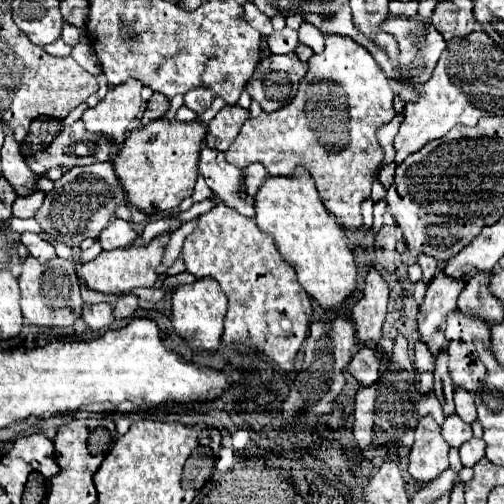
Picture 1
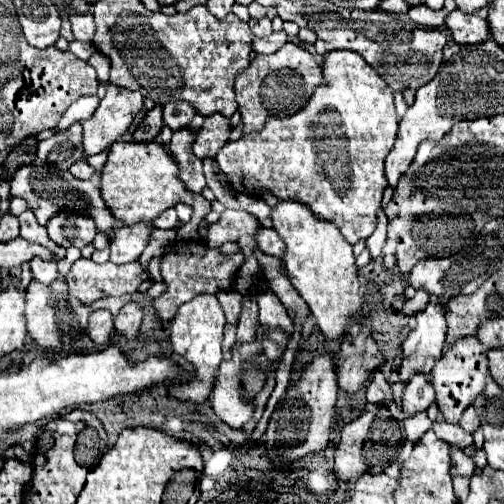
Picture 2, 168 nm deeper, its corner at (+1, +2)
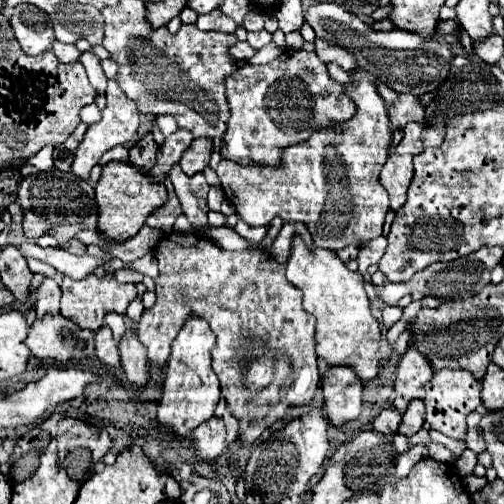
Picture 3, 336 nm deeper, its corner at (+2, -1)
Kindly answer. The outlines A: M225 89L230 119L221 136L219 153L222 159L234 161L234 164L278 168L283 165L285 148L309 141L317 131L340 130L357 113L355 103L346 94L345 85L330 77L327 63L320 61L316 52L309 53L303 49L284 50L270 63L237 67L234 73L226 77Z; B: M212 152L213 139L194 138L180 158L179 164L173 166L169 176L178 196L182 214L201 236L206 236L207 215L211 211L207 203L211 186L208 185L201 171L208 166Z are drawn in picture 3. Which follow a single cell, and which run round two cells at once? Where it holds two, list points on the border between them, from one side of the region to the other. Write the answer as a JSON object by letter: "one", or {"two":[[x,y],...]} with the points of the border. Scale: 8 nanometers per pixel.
{"A":"one","B":{"two":[[179,164],[178,166],[187,175],[201,172]]}}

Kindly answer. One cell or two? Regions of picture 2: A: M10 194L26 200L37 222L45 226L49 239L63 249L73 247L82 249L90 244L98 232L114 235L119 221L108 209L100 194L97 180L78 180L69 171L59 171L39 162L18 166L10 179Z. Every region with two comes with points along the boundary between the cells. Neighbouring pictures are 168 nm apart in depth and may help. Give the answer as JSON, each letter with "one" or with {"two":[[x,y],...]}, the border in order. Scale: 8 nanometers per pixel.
{"A":{"two":[[45,226],[46,222],[57,211],[77,210],[88,213],[99,231]]}}

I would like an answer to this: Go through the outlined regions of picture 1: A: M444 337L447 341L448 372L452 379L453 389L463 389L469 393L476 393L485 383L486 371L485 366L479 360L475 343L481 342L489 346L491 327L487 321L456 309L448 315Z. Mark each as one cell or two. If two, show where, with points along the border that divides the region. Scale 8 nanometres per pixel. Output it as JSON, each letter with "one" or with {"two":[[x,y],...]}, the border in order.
{"A":"one"}

